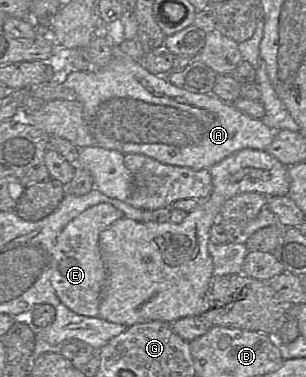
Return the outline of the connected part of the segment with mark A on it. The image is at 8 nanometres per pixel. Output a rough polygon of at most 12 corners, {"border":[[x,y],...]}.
{"border":[[113,46],[73,71],[95,146],[209,169],[274,131]]}

